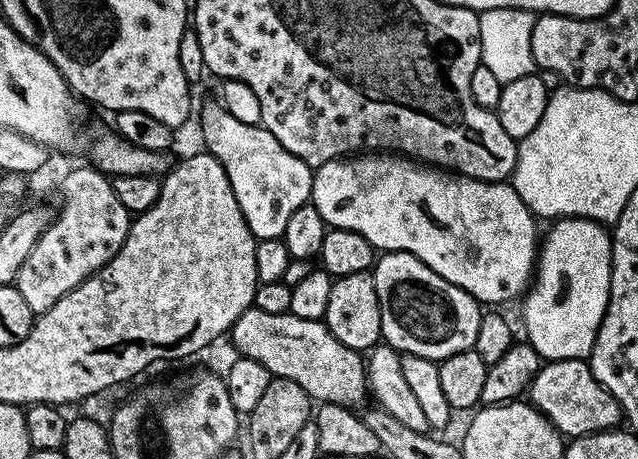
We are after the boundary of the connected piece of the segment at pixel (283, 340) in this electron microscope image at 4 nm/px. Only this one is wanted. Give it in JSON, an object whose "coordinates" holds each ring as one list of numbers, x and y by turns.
{"coordinates":[[251,307,233,324,232,337,240,356,263,363,274,377,299,383,314,402,357,407,367,397,366,358,358,350,343,347,324,320,299,319,290,312,270,315]]}

